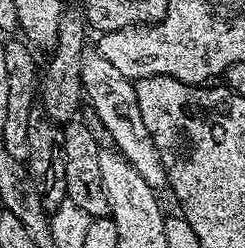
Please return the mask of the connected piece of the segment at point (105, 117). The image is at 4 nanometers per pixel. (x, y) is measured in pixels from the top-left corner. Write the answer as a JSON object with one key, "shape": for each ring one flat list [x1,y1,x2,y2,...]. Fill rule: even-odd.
{"shape":[[87,49,86,55,82,58,82,89,85,97,88,99,88,106,94,109,99,120,107,132,114,140,113,145,119,154,125,156,144,176,144,184,148,184,156,192,165,191,168,186,168,175,160,152,144,124,144,116,140,116,140,100,136,100,136,85,131,79,126,78,104,56,98,53,97,49]]}

